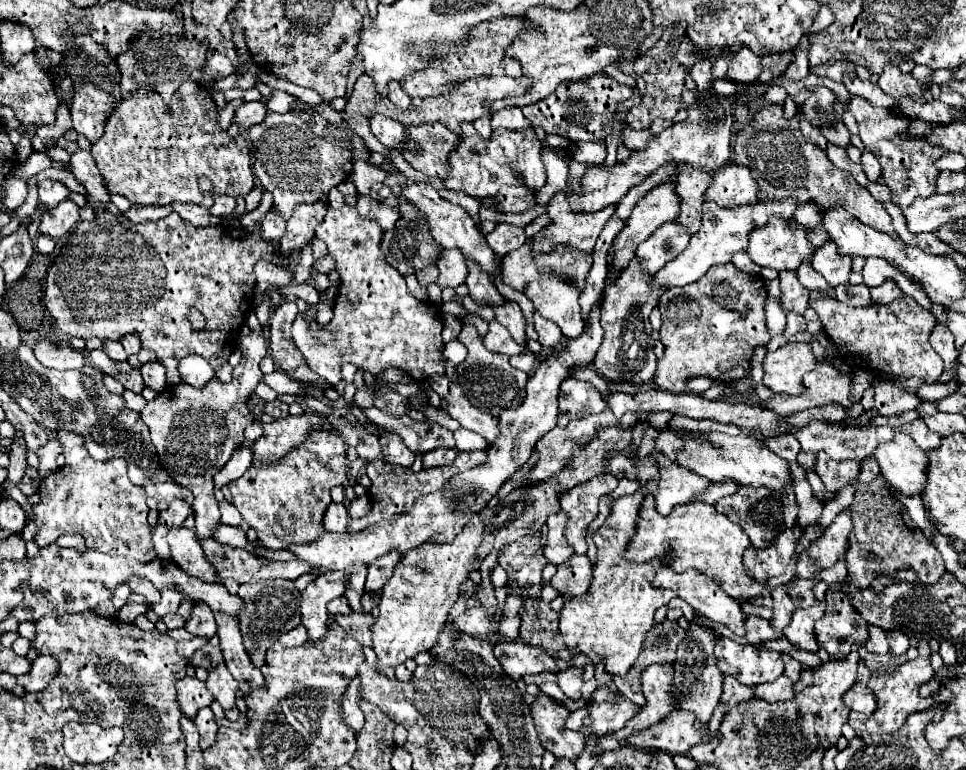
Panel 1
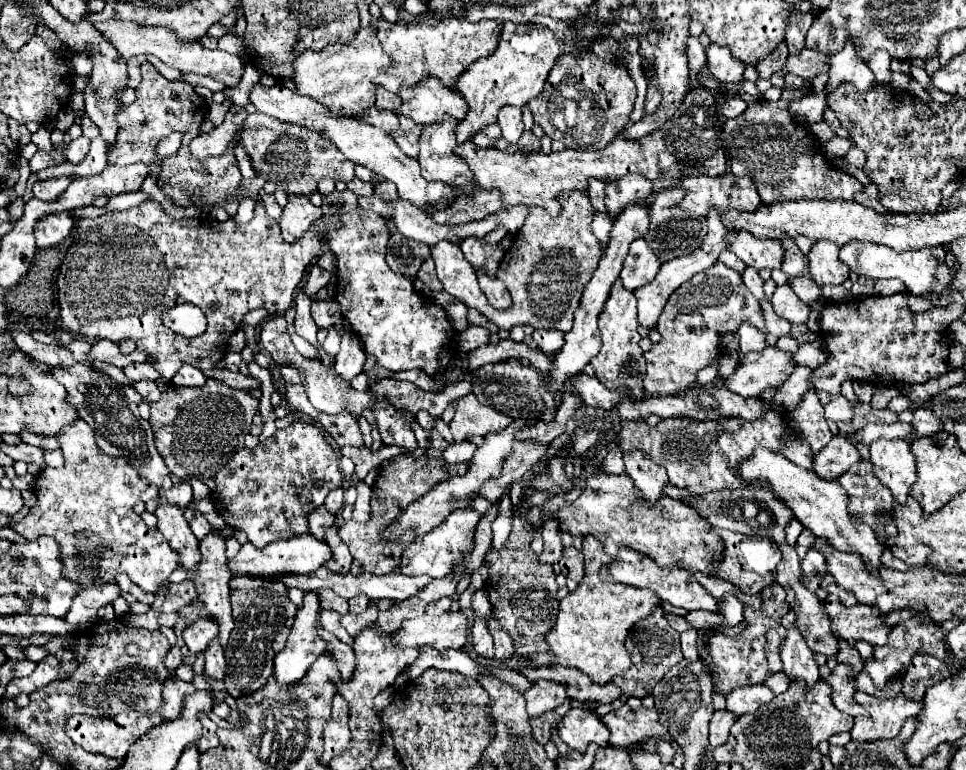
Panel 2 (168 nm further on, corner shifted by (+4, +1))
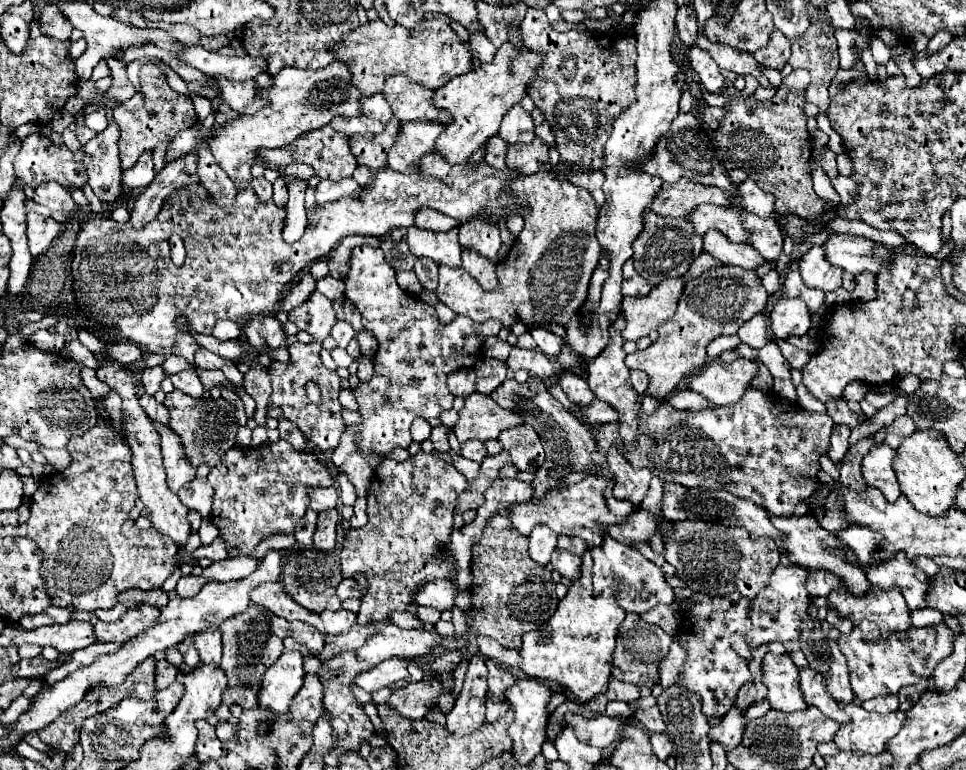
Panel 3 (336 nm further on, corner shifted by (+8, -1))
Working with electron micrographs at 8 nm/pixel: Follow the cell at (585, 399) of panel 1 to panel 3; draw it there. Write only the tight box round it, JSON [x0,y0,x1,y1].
[499,424,545,472]

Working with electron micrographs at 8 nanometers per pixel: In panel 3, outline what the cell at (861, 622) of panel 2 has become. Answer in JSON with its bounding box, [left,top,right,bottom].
[827,586,911,636]

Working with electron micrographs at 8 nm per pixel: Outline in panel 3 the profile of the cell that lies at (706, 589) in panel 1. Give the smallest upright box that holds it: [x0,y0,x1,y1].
[589,536,675,614]

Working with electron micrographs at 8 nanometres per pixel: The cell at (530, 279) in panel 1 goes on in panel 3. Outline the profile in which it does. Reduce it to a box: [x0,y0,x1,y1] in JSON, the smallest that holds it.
[437,170,601,328]

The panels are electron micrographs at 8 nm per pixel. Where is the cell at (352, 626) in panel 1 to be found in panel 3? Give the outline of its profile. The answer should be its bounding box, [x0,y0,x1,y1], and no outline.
[341,454,467,625]

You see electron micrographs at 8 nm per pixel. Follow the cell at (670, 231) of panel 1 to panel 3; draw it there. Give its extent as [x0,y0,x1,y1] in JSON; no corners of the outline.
[623,258,651,296]

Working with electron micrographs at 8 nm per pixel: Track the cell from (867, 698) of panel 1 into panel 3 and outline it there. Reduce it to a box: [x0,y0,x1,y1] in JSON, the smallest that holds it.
[801,668,849,724]

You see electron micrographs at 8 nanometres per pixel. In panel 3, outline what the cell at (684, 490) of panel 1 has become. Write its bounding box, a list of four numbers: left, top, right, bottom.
[607,446,653,506]

